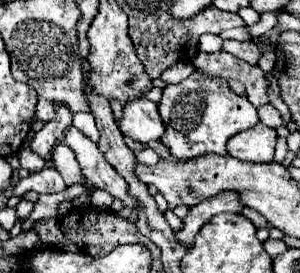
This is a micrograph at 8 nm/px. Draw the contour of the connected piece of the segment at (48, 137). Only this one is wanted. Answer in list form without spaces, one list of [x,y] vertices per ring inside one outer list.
[[[63,105],[55,107],[55,119],[51,119],[49,123],[45,123],[45,127],[41,131],[37,131],[37,135],[31,141],[31,149],[41,155],[47,157],[51,153],[51,149],[63,139],[63,135],[67,133],[69,125],[71,125],[71,109],[65,109]]]

